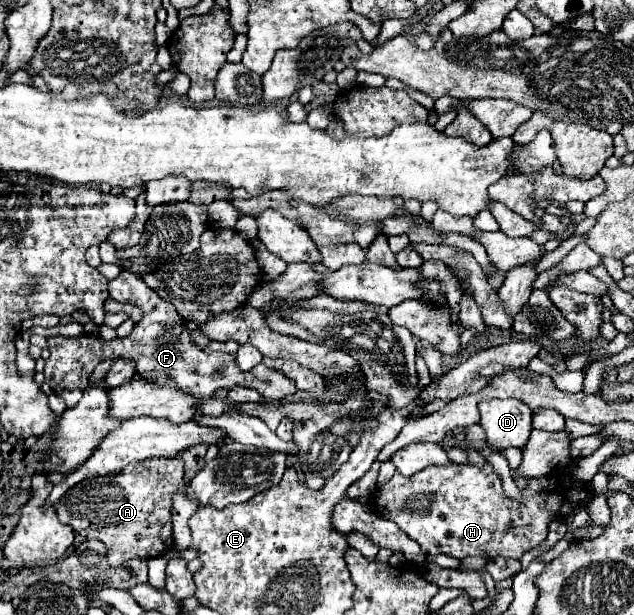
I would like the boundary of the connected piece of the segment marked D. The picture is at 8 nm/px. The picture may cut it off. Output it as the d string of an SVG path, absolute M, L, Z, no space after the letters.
M517 398L487 400L479 406L481 428L485 430L487 444L493 452L507 448L523 448L531 432L531 408Z

